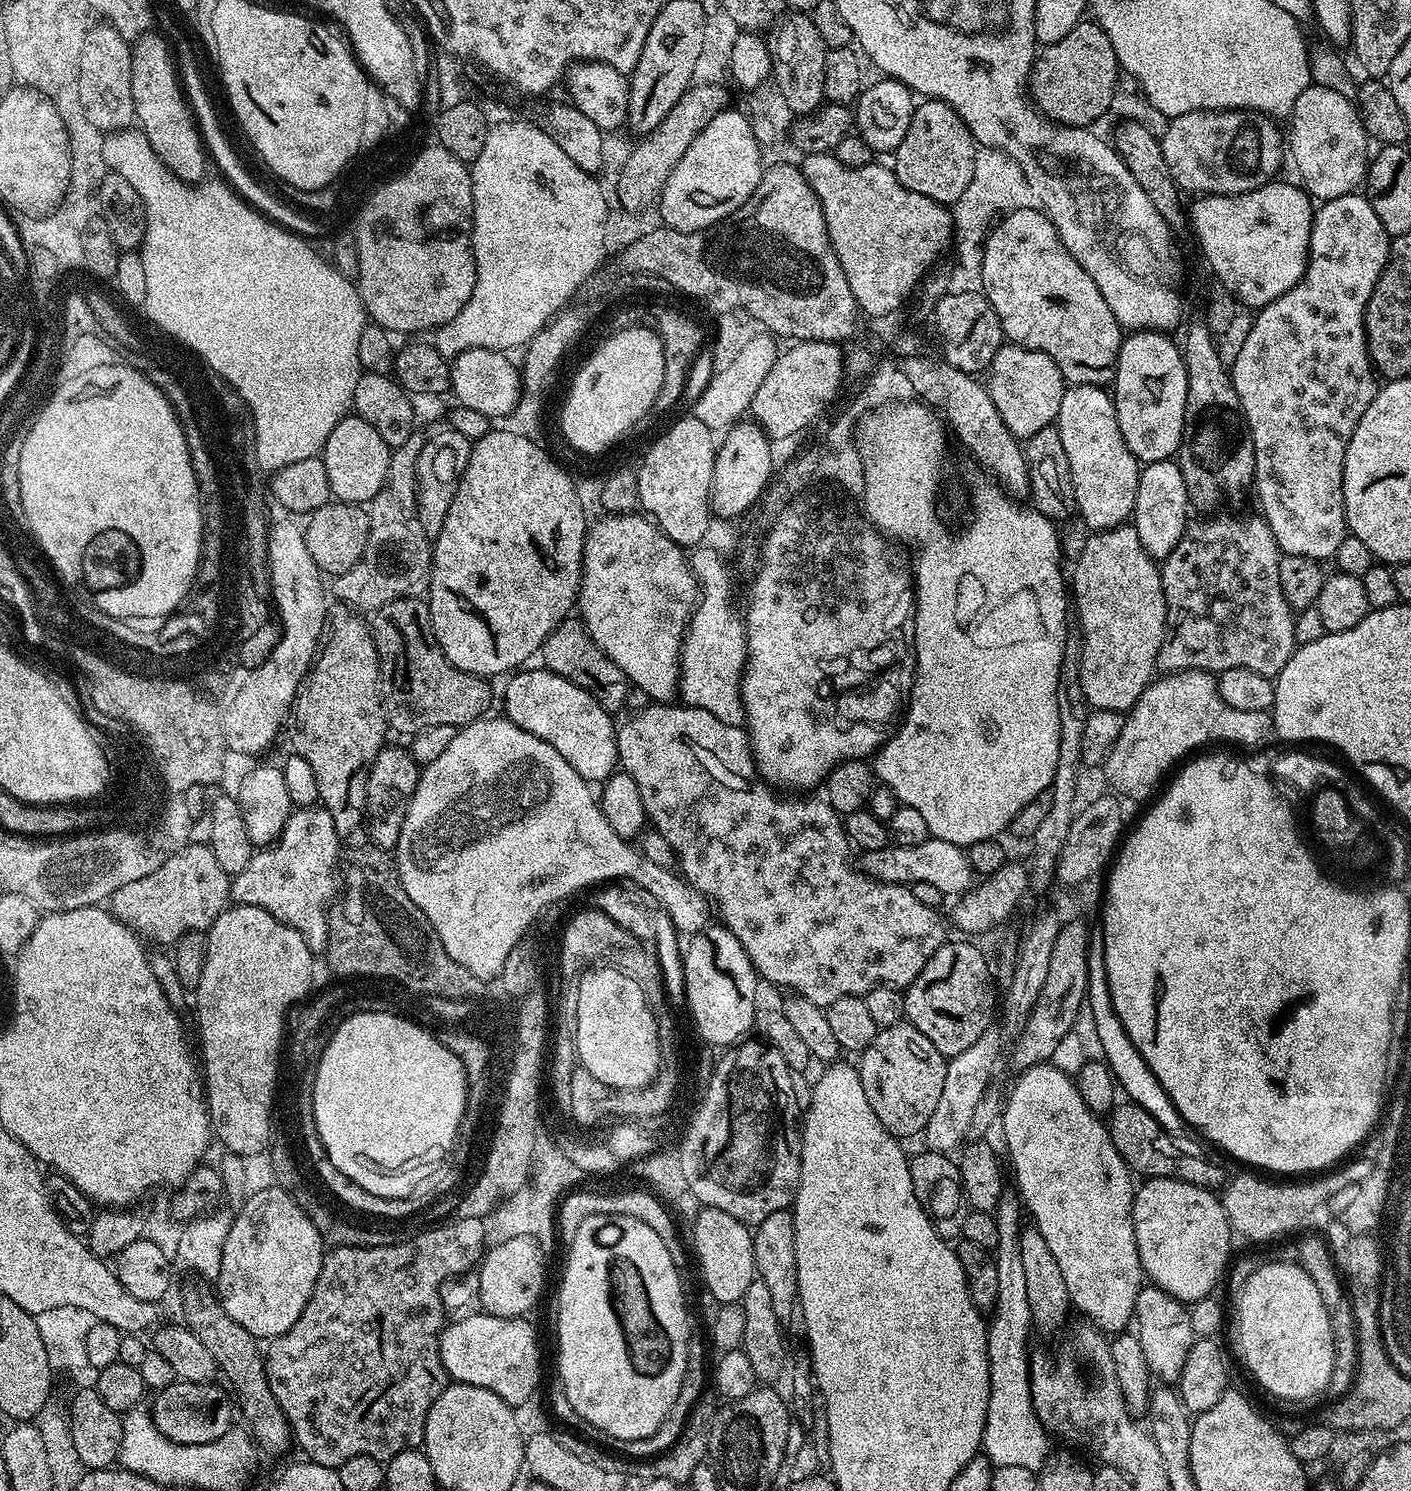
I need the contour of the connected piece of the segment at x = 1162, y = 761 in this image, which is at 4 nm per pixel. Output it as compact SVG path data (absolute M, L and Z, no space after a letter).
M1211 671L1170 672L1153 679L1148 689L1138 698L1135 706L1125 715L1122 732L1114 742L1109 756L1105 758L1102 772L1108 779L1109 789L1115 790L1124 798L1129 796L1132 800L1144 800L1155 790L1156 783L1164 775L1167 777L1185 757L1200 750L1195 748L1200 748L1211 740L1221 740L1224 744L1241 744L1244 748L1256 748L1259 744L1266 743L1268 739L1273 739L1273 736L1271 711L1251 712L1234 710L1234 706L1226 706L1226 702L1222 702L1222 694L1218 694L1216 676Z

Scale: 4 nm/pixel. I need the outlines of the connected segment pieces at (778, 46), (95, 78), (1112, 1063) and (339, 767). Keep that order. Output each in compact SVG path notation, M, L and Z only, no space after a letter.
M790 10L783 14L782 18L776 22L775 20L773 21L771 25L771 28L773 27L772 32L770 36L768 35L767 39L772 62L772 80L775 89L784 96L784 100L786 100L786 104L788 104L788 108L792 111L793 115L808 115L814 109L820 107L824 100L825 54L827 48L807 13Z
M111 23L89 27L81 60L81 95L92 121L109 132L121 131L135 121L132 81L132 50L125 33Z
M1096 926L1088 933L1088 995L1086 997L1087 1011L1092 1011L1092 1028L1096 1031L1096 1040L1100 1043L1102 1059L1109 1068L1112 1069L1112 1075L1116 1077L1117 1085L1122 1089L1131 1103L1137 1104L1143 1112L1148 1112L1155 1118L1164 1128L1165 1132L1171 1136L1183 1137L1184 1131L1189 1131L1190 1126L1180 1116L1180 1111L1172 1105L1172 1100L1166 1094L1166 1090L1158 1082L1158 1078L1150 1070L1148 1063L1142 1058L1142 1054L1134 1046L1134 1042L1130 1038L1130 1034L1126 1034L1126 1030L1122 1026L1122 1022L1118 1018L1118 1014L1112 1005L1112 995L1110 994L1110 986L1108 985L1108 975L1106 974L1106 954L1104 953L1104 929Z
M337 603L331 609L330 627L326 632L322 651L308 669L304 683L296 693L296 703L292 705L290 713L290 728L291 724L295 755L310 762L310 770L314 770L314 778L318 781L319 803L330 814L334 830L340 837L348 838L364 822L368 769L381 748L385 747L386 721L384 707L380 704L380 659L374 646L372 629L369 621L347 604Z

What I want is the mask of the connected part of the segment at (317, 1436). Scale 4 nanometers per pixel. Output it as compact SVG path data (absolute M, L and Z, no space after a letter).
M462 1218L453 1219L453 1224L440 1224L437 1228L428 1228L425 1232L420 1232L417 1236L409 1238L401 1238L397 1244L387 1244L386 1246L342 1246L341 1248L333 1248L325 1255L324 1261L322 1262L322 1270L318 1274L318 1282L314 1286L314 1290L310 1294L310 1298L306 1302L306 1306L302 1310L302 1314L298 1318L298 1322L294 1322L294 1326L290 1326L290 1330L286 1330L281 1336L275 1337L271 1341L272 1344L269 1348L266 1348L266 1355L264 1356L264 1373L268 1379L268 1385L270 1390L274 1394L274 1398L278 1402L278 1406L282 1410L282 1414L286 1414L288 1419L288 1425L292 1428L292 1435L295 1443L300 1444L300 1448L305 1452L307 1459L313 1464L321 1464L327 1468L339 1469L342 1462L346 1462L346 1458L354 1458L354 1454L366 1454L370 1458L381 1462L387 1462L392 1460L398 1454L402 1454L407 1448L419 1449L424 1442L424 1423L426 1422L426 1414L430 1410L430 1406L438 1398L438 1394L442 1394L442 1390L448 1387L450 1383L450 1377L446 1369L444 1369L444 1363L440 1357L440 1334L446 1324L446 1311L440 1304L440 1287L444 1282L451 1279L452 1277L462 1277L465 1273L471 1273L473 1269L479 1265L485 1251L486 1243L484 1244L484 1225L485 1221L478 1218Z

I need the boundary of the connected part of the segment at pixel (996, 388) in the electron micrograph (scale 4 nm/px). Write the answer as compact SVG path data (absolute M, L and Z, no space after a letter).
M1004 342L994 355L986 378L986 387L994 406L1002 416L1006 429L1010 430L1010 434L1016 436L1018 441L1029 440L1031 436L1038 434L1038 430L1055 425L1058 406L1062 406L1066 381L1054 358L1038 350Z

